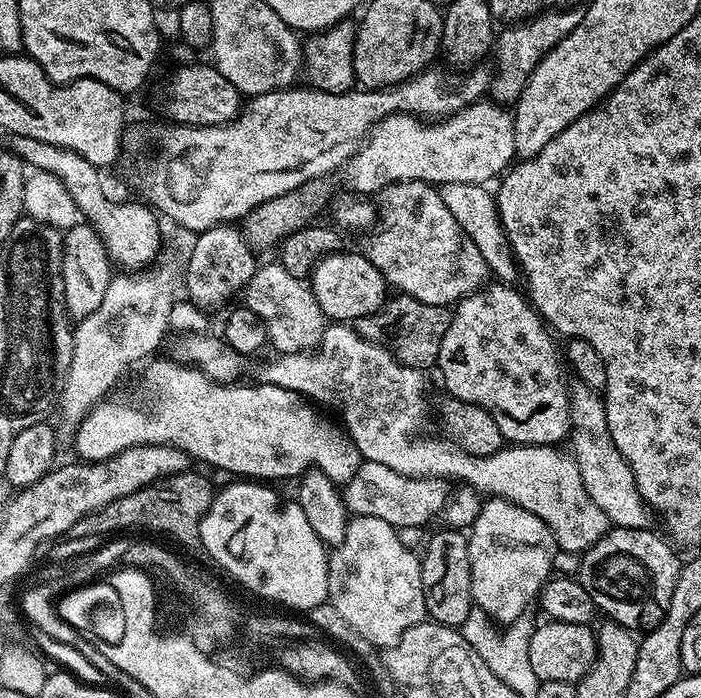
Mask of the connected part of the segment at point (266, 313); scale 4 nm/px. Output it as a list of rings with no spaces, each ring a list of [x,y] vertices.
[[[278,262],[257,267],[254,278],[245,286],[242,293],[243,307],[249,308],[266,326],[268,344],[276,347],[277,353],[310,352],[320,343],[326,327],[324,311],[318,306],[311,287],[305,281],[294,278],[294,274],[286,274],[286,270]]]

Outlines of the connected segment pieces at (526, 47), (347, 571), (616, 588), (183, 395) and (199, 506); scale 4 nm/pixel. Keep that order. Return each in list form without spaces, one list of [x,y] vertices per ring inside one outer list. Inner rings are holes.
[[[583,3],[563,8],[553,8],[547,12],[542,12],[538,16],[530,16],[526,20],[513,23],[504,33],[502,31],[495,37],[494,55],[496,54],[496,72],[490,76],[490,96],[496,104],[501,106],[515,105],[520,99],[522,90],[526,90],[526,82],[530,78],[530,74],[534,74],[534,70],[538,66],[538,62],[542,62],[542,58],[554,46],[558,46],[558,42],[562,42],[562,38],[566,38],[566,34],[570,34],[570,30],[574,30],[574,26],[578,26],[578,22],[582,22],[584,17],[585,5]]]
[[[352,516],[346,526],[342,542],[331,549],[328,557],[328,600],[370,642],[377,650],[393,648],[414,625],[425,619],[424,595],[422,594],[422,570],[420,556],[413,549],[407,548],[400,541],[400,533],[382,522],[382,518],[369,516]]]
[[[613,527],[579,557],[580,574],[578,574],[578,581],[585,588],[586,593],[590,594],[597,609],[608,615],[605,617],[611,618],[615,623],[629,630],[657,628],[670,606],[670,598],[674,598],[674,586],[678,582],[678,574],[682,567],[682,560],[676,557],[675,550],[677,551],[677,549],[663,535],[660,537],[658,533],[652,531],[651,527]]]
[[[152,358],[147,361],[148,369],[144,372],[144,397],[137,404],[127,404],[124,400],[112,400],[113,398],[105,398],[89,410],[89,414],[81,422],[80,427],[74,433],[76,439],[76,452],[81,461],[95,462],[98,460],[109,460],[112,456],[117,456],[119,452],[124,452],[128,448],[138,448],[147,444],[165,444],[171,448],[177,448],[178,451],[184,452],[193,461],[201,460],[204,464],[209,464],[212,468],[221,468],[224,472],[233,472],[233,477],[247,478],[252,482],[276,482],[272,480],[292,480],[302,477],[305,472],[312,468],[320,468],[322,474],[326,474],[327,478],[333,481],[337,486],[347,484],[350,478],[354,478],[354,474],[358,470],[358,466],[362,462],[362,457],[358,446],[354,446],[354,442],[348,437],[347,432],[343,427],[337,426],[333,422],[322,416],[307,399],[296,392],[291,392],[288,389],[279,388],[276,385],[266,383],[257,383],[255,388],[252,384],[244,384],[245,382],[221,382],[212,380],[205,372],[200,371],[199,367],[189,366],[179,359],[173,360],[156,360]]]
[[[195,470],[179,472],[177,476],[167,476],[165,480],[138,490],[134,494],[126,494],[126,498],[118,498],[105,508],[84,516],[67,532],[67,539],[84,540],[87,536],[107,537],[109,534],[120,534],[123,528],[149,528],[152,532],[161,532],[164,536],[173,536],[184,544],[196,544],[200,539],[200,523],[212,504],[214,487],[204,476]]]

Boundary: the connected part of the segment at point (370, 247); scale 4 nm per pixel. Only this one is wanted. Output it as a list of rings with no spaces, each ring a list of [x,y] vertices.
[[[398,181],[395,184],[386,184],[378,193],[378,199],[380,232],[371,233],[373,236],[365,242],[362,252],[397,293],[410,296],[418,302],[426,302],[430,306],[455,306],[471,292],[479,292],[485,287],[490,273],[481,251],[454,220],[433,185],[425,181]]]

